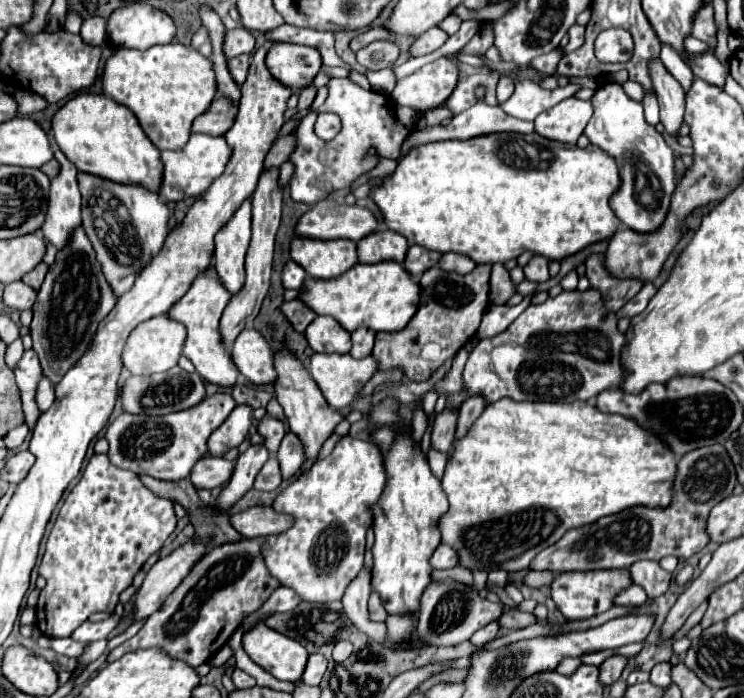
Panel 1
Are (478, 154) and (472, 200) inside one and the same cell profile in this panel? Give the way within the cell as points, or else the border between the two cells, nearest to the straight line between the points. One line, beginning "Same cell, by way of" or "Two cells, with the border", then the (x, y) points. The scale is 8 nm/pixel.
Same cell, by way of (468, 171), (475, 196)

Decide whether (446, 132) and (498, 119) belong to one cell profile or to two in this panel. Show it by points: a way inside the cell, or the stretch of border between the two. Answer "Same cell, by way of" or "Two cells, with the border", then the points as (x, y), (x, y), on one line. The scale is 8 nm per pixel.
Same cell, by way of (472, 125)

